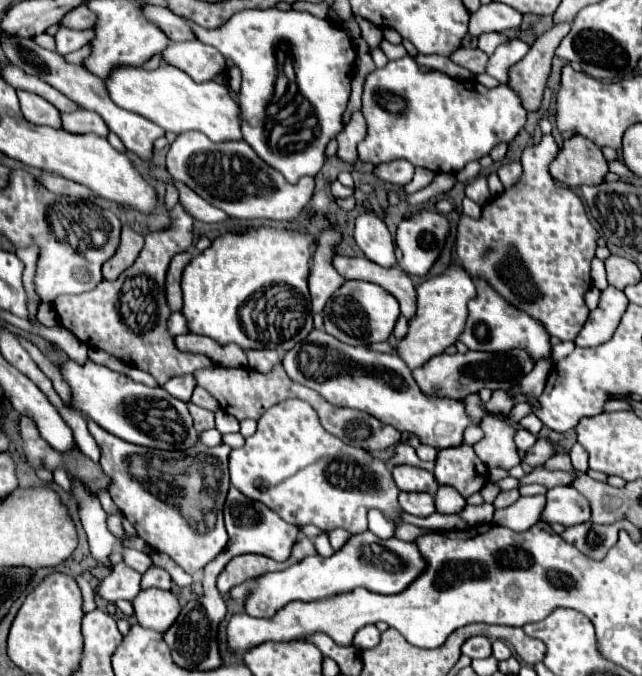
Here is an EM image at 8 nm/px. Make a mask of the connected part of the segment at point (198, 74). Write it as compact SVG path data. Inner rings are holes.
M199 40L171 42L161 54L167 64L187 72L195 82L207 82L225 70L225 58Z

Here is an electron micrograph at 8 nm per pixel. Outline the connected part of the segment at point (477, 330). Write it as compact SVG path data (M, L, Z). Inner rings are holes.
M473 278L477 286L477 298L469 302L469 318L465 332L461 334L461 342L469 350L483 350L483 352L507 352L513 348L525 348L533 360L539 360L543 356L551 354L551 344L549 344L549 334L547 330L513 306L509 306L489 284L481 282L479 278Z

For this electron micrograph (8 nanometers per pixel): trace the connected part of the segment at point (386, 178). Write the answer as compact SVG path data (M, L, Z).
M393 160L393 162L385 162L381 166L375 166L373 174L377 178L381 178L383 182L395 184L395 186L405 186L407 182L411 182L415 168L405 162L405 160Z

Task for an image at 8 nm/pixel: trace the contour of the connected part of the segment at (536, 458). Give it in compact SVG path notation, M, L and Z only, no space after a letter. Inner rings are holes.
M539 438L539 442L533 446L533 450L525 452L525 456L521 458L521 462L537 468L537 466L543 466L543 462L549 458L549 454L555 454L553 444L547 438Z

